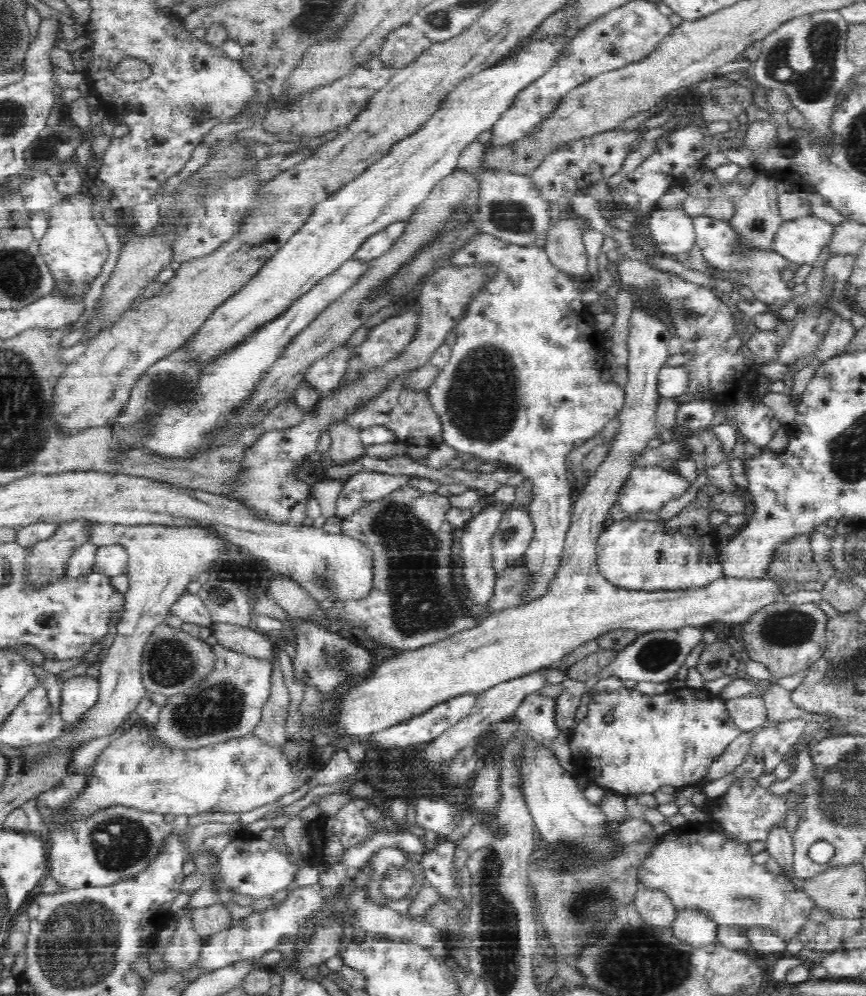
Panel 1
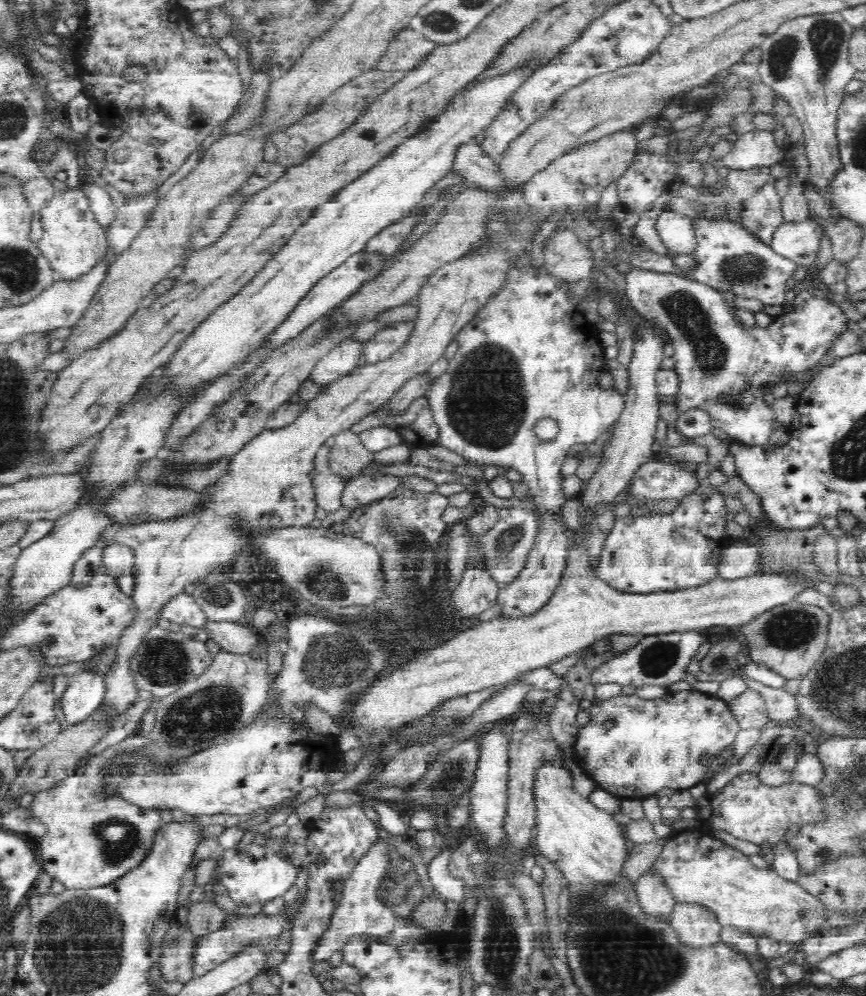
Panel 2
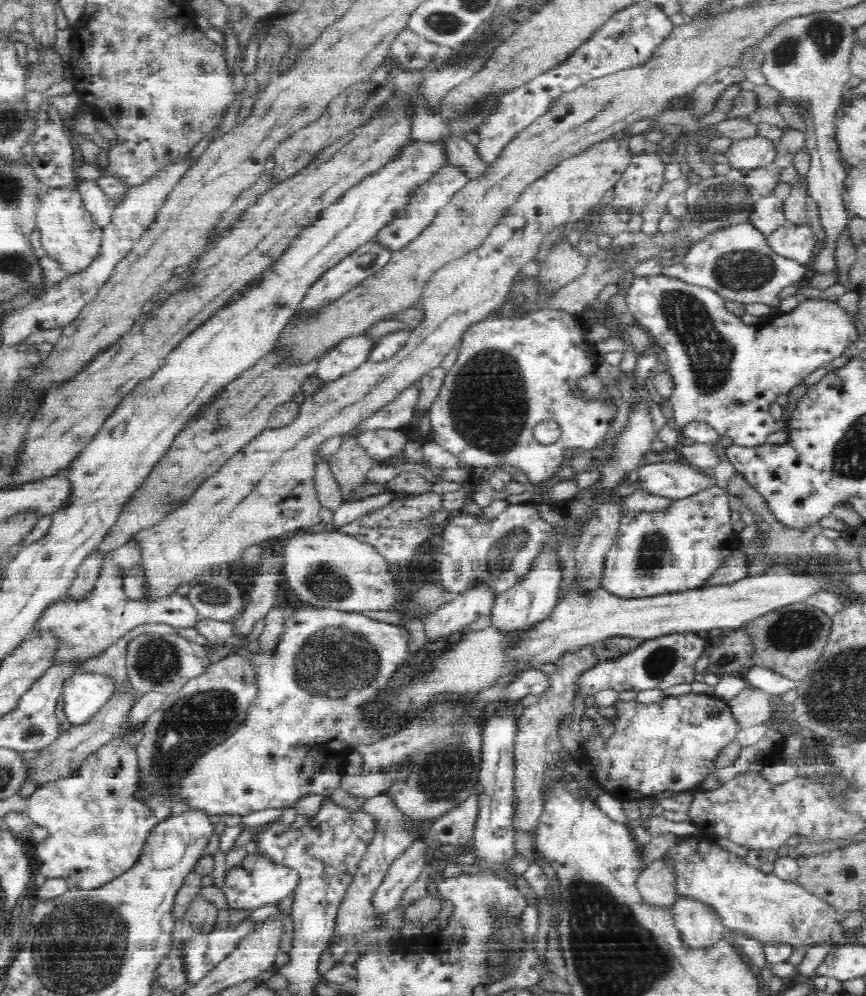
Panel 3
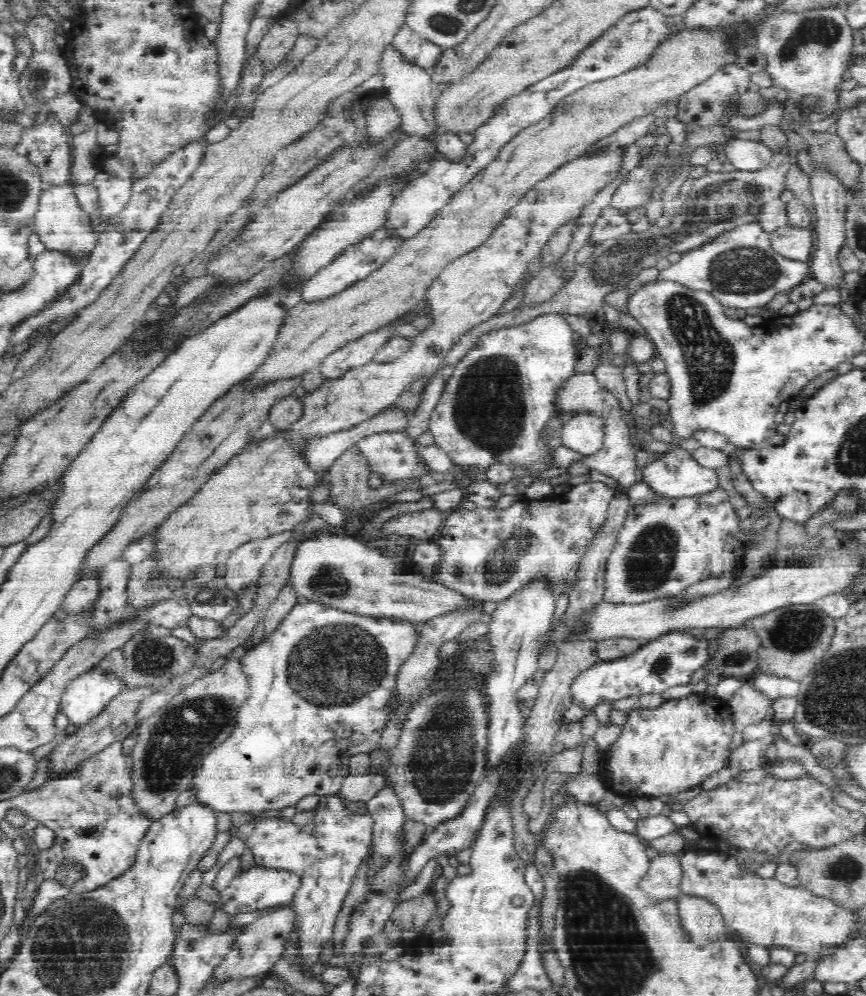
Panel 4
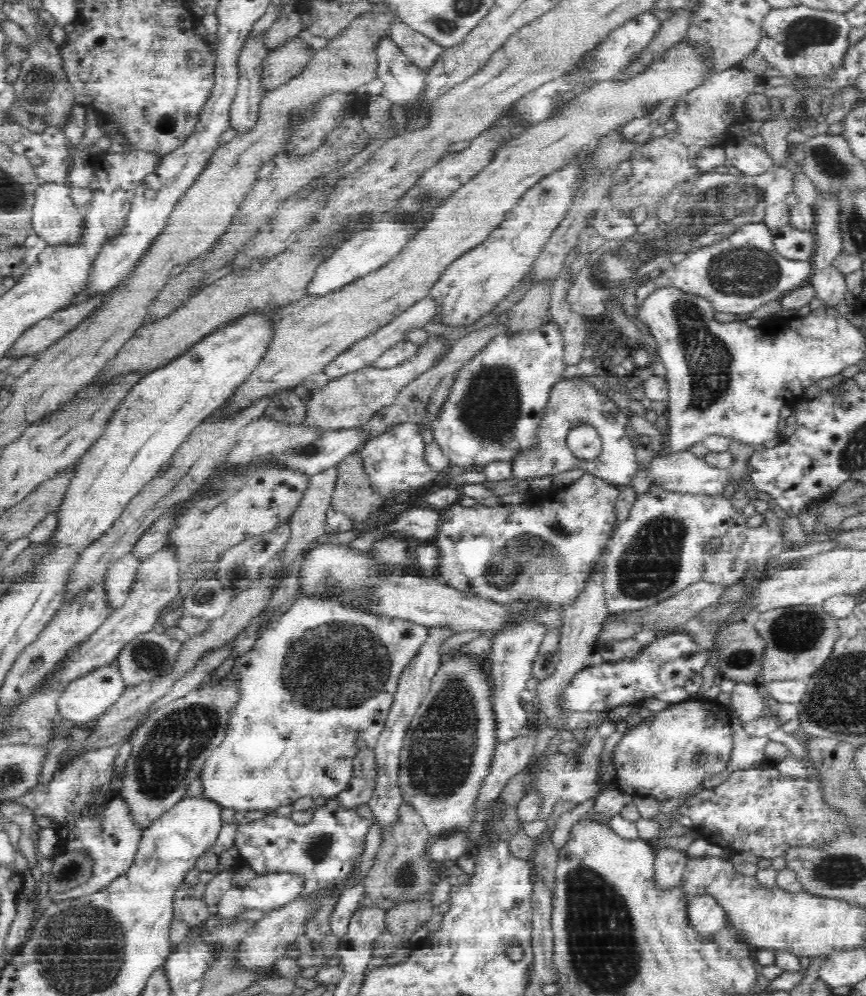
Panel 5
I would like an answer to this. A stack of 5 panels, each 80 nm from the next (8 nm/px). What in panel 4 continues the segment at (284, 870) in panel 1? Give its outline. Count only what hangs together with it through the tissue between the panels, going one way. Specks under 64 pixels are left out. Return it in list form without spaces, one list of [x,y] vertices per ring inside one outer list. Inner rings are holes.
[[[255,865],[247,871],[241,871],[237,877],[226,890],[219,892],[216,903],[216,909],[222,910],[224,914],[230,917],[235,914],[242,914],[242,912],[254,912],[272,906],[280,907],[291,904],[294,902],[303,881],[293,872],[274,871],[264,867],[256,867]]]

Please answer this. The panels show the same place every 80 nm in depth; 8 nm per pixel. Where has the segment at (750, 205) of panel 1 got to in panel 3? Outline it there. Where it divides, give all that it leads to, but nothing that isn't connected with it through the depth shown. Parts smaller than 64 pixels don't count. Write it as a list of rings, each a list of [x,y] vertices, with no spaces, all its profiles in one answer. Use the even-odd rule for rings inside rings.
[[[766,196],[765,199],[756,202],[754,210],[746,216],[758,230],[769,235],[777,228],[788,224],[784,212],[784,202],[776,196]]]

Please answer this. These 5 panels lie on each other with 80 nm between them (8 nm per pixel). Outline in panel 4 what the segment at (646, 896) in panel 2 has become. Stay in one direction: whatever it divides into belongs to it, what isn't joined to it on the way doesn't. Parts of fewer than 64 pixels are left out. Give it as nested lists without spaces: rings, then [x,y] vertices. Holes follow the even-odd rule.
[[[676,852],[653,853],[649,874],[645,876],[642,890],[656,900],[663,897],[680,896],[683,877],[680,855]]]

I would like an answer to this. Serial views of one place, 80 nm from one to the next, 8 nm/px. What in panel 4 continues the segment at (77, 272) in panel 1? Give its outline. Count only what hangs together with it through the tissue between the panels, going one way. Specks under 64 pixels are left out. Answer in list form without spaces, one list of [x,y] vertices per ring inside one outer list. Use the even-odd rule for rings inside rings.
[[[70,183],[44,186],[43,192],[39,194],[39,203],[33,219],[35,232],[48,249],[86,252],[96,246],[98,238],[95,238],[94,231],[91,230],[91,217],[80,209],[73,194],[73,185]]]

